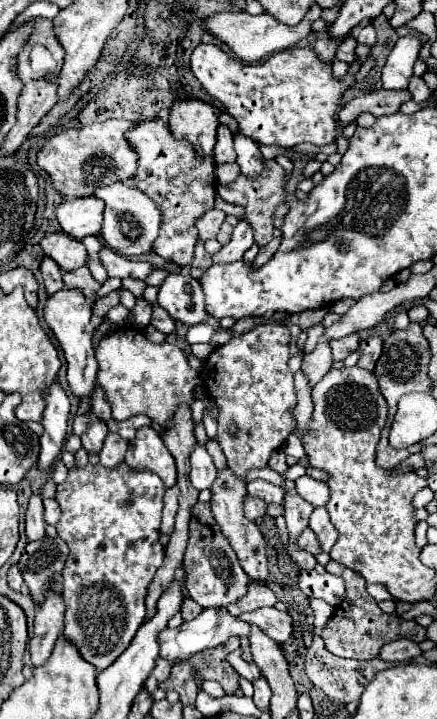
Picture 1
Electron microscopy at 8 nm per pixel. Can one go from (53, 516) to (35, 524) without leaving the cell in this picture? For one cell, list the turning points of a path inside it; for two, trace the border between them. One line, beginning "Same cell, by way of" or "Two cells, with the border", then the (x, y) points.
Two cells, with the border (43, 500), (43, 505), (45, 508), (44, 518), (46, 519), (47, 524)

